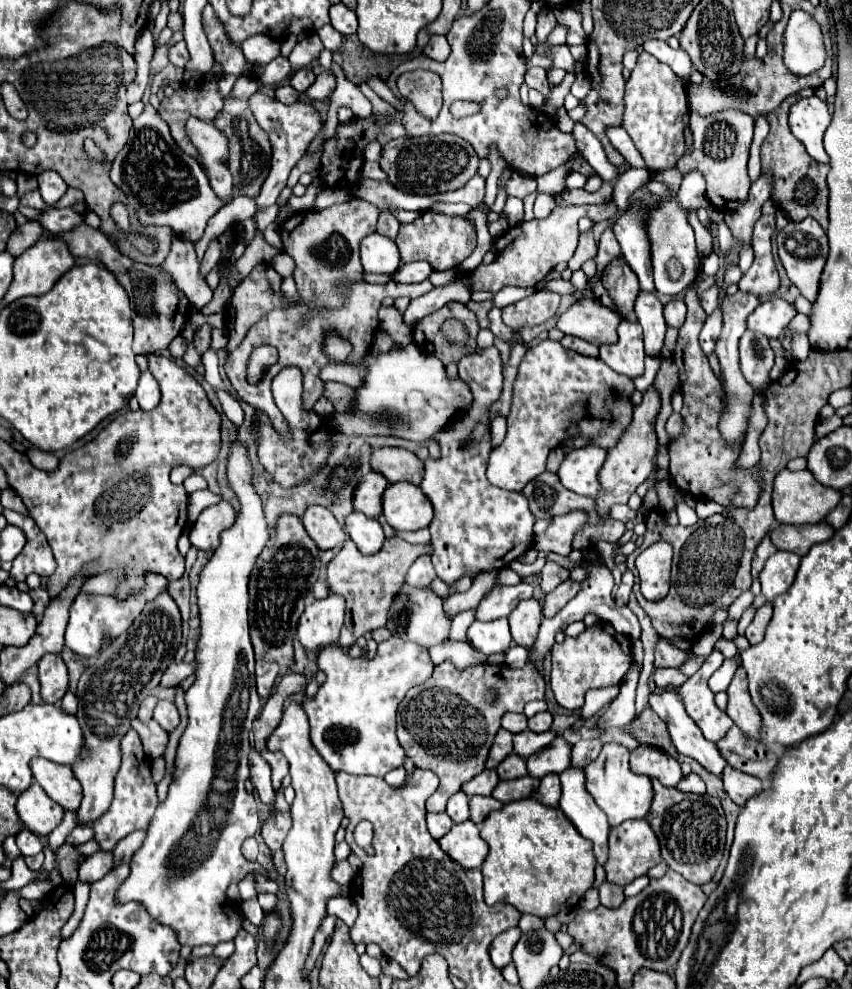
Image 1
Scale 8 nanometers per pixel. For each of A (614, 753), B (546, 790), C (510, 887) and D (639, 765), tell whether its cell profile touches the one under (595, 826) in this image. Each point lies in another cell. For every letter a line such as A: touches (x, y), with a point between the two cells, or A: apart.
A: touches (594, 799)
B: touches (561, 790)
C: touches (579, 833)
D: apart

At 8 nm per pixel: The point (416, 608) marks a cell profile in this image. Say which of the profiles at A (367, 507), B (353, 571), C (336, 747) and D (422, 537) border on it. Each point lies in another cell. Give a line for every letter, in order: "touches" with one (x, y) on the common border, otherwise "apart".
A: apart
B: touches (391, 602)
C: touches (411, 641)
D: apart

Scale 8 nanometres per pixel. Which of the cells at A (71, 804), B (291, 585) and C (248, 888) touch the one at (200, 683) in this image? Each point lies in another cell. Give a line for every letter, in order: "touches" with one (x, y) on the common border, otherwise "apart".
A: apart
B: touches (248, 621)
C: touches (245, 876)

